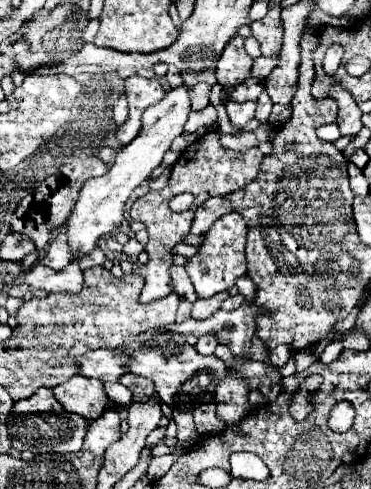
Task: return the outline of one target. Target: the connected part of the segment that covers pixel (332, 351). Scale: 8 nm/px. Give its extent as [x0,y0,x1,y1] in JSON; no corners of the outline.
[319,342,344,364]

